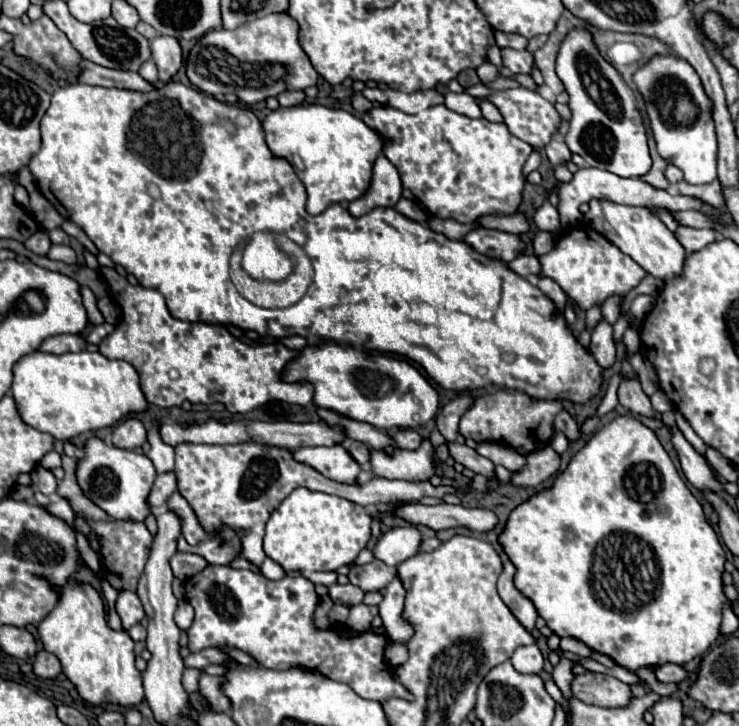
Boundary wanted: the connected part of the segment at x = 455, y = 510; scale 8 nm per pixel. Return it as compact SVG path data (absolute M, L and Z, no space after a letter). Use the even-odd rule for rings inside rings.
M419 502L401 506L397 516L409 520L411 524L425 524L431 530L447 530L447 528L467 528L473 534L489 534L497 526L497 516L485 508L463 508L459 504L437 504L423 506Z

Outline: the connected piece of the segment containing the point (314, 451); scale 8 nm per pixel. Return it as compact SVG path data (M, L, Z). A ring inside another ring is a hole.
M331 446L331 448L301 448L295 454L295 460L309 464L317 472L321 472L325 478L341 482L341 484L357 484L359 464L347 454L343 446Z

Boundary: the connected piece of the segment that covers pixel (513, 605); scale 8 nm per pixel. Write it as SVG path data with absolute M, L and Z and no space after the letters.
M505 562L503 564L503 572L499 576L499 582L497 582L497 590L499 590L499 596L503 598L503 602L509 606L509 610L513 612L513 616L527 628L527 630L533 630L535 628L535 620L537 620L537 608L535 604L523 596L515 584L513 584L513 576L515 576L515 566L511 562Z

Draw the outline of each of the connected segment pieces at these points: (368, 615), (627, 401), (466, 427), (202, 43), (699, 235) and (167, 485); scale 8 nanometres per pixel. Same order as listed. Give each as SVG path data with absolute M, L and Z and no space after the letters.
M355 604L349 608L347 626L351 626L357 632L365 632L371 626L371 620L377 616L377 606L367 604Z
M627 378L621 380L621 386L619 386L619 402L629 412L633 412L633 414L649 416L649 418L655 416L647 394L641 390L641 384L637 380L627 380Z
M495 390L475 400L475 406L461 418L459 432L465 438L473 438L477 442L489 438L501 440L513 446L517 452L529 454L549 444L549 440L553 438L551 422L559 410L563 410L563 404L559 400L531 400L525 392L519 390Z
M287 12L267 14L245 22L235 30L209 30L197 40L187 56L187 78L205 94L235 94L249 106L285 90L305 90L315 86L319 74L299 44L299 30L299 24Z
M679 226L675 230L675 238L691 254L691 252L701 250L703 246L707 246L707 242L715 242L717 234L715 234L715 230L697 230L697 228L689 228L689 226Z
M159 474L151 486L151 492L147 496L147 504L153 510L161 510L167 502L167 498L171 496L171 492L177 490L177 482L175 482L175 474Z

